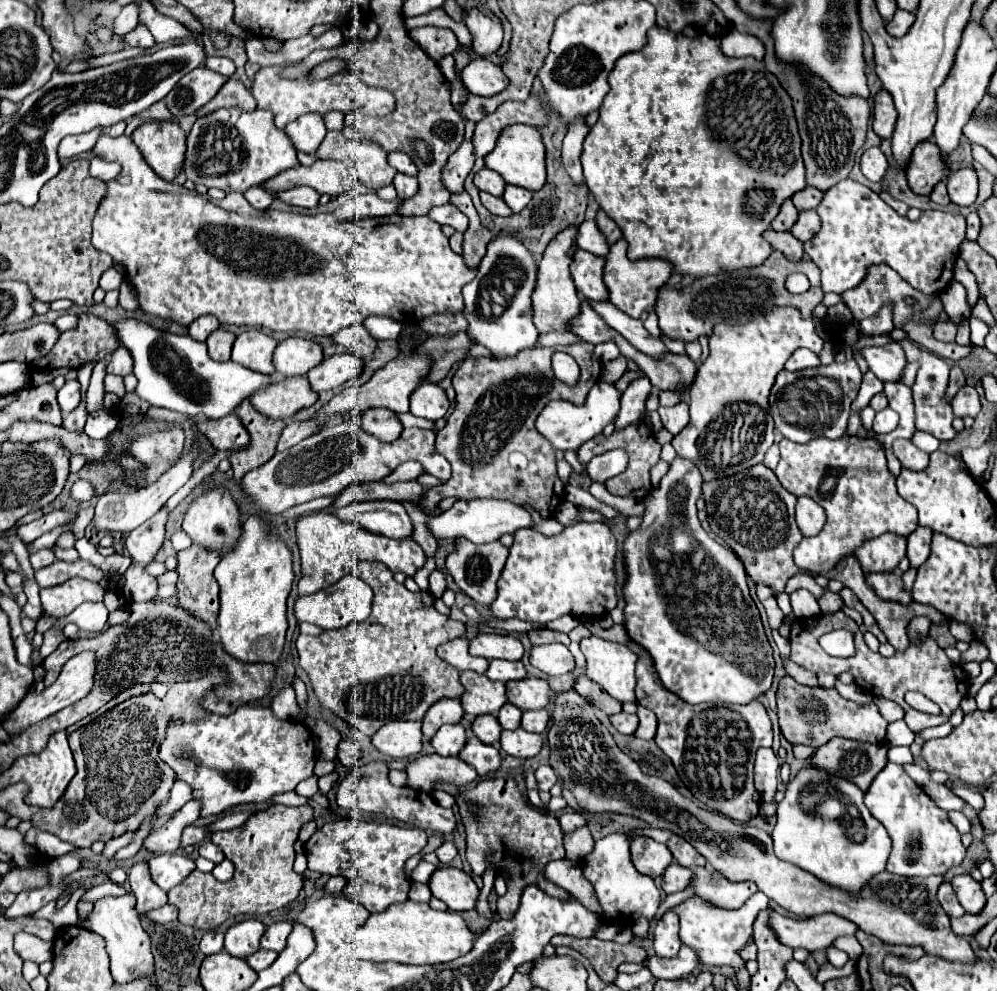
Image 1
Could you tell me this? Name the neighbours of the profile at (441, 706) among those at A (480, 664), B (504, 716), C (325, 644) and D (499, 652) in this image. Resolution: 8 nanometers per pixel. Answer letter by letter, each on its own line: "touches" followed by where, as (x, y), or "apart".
A: apart
B: apart
C: touches (427, 711)
D: apart

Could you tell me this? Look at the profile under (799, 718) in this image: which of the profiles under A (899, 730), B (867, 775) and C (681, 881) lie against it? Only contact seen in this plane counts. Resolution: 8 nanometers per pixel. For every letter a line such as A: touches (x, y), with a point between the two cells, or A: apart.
A: touches (886, 733)
B: touches (852, 739)
C: apart

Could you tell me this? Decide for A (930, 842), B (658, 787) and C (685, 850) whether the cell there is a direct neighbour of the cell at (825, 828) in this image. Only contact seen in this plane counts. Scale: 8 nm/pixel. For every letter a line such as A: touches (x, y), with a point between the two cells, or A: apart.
A: touches (881, 824)
B: touches (816, 876)
C: apart

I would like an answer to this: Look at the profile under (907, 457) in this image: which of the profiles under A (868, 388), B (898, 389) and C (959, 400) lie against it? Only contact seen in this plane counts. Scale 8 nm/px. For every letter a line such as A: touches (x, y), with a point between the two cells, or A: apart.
A: apart
B: touches (899, 438)
C: apart

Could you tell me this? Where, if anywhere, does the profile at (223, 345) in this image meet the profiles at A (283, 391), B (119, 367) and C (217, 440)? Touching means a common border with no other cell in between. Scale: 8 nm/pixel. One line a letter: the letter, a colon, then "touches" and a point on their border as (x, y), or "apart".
A: apart
B: apart
C: apart

